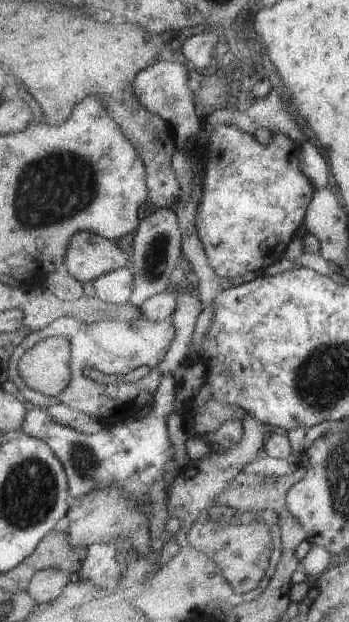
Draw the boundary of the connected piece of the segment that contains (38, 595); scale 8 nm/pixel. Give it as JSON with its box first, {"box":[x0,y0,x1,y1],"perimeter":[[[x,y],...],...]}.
{"box":[29,568,69,604],"perimeter":[[[47,568],[37,572],[29,583],[29,594],[39,604],[49,604],[63,594],[69,584],[69,574],[59,568]]]}

